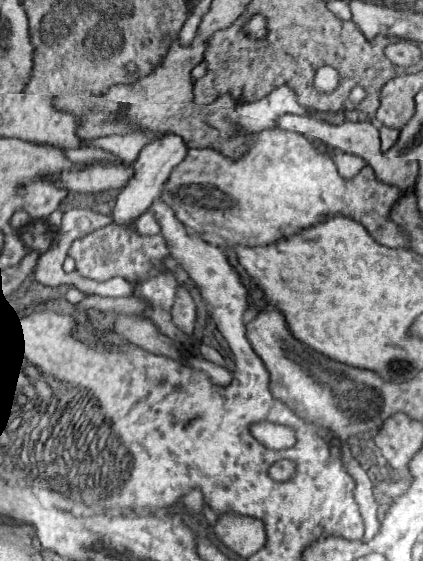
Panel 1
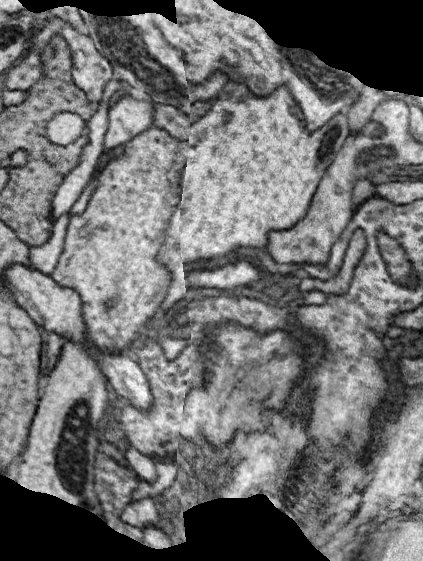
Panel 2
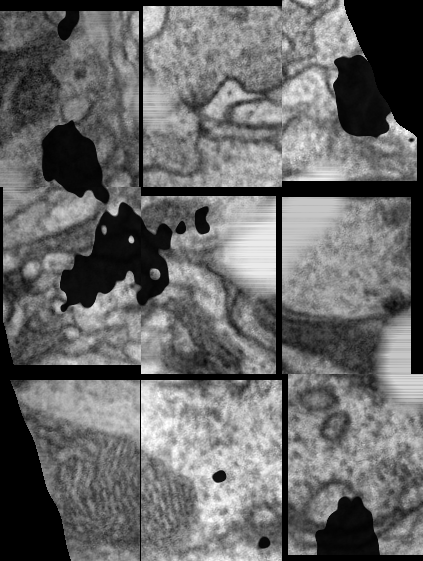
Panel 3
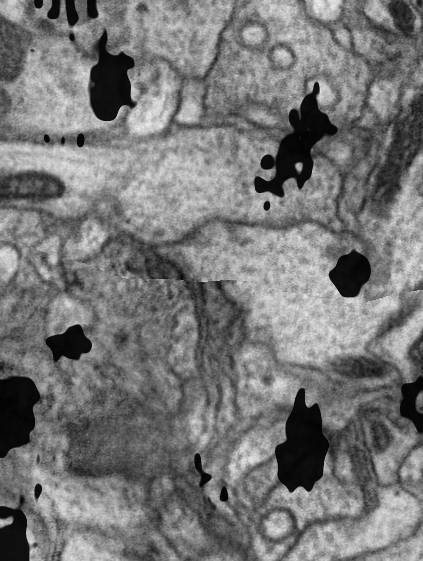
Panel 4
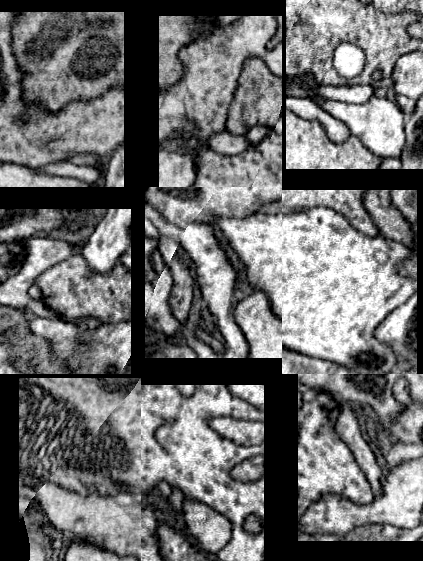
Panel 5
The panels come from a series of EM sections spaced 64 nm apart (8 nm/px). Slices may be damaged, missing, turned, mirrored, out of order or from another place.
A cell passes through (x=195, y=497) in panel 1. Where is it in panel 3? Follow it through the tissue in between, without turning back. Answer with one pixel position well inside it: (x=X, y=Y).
(x=264, y=516)

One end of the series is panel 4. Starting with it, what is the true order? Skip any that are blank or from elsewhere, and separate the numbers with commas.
4, 2, 5, 1, 3

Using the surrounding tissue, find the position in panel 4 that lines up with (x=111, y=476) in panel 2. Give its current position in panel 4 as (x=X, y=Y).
(x=0, y=224)

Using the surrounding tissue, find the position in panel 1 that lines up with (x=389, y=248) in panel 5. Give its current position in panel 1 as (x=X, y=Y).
(x=407, y=257)

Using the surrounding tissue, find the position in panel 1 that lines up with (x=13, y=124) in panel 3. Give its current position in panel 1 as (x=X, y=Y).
(x=78, y=54)

